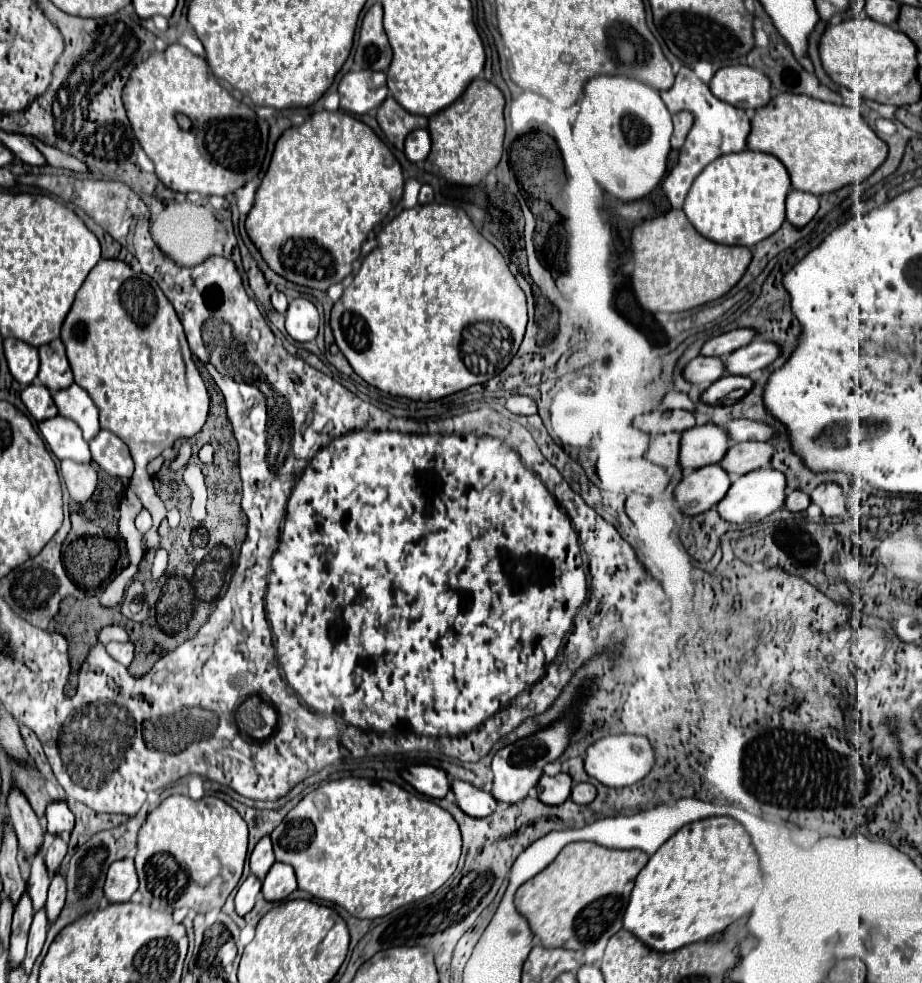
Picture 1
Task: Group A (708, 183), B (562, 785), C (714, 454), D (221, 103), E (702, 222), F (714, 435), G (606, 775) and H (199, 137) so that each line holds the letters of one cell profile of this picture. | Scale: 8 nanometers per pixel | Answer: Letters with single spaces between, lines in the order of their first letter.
A E
B
C F
D H
G

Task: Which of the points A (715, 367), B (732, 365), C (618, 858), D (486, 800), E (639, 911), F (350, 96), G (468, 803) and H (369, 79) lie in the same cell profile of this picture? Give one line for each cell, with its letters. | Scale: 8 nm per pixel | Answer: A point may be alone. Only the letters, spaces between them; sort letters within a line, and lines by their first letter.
A
B
C
D G
E
F H

